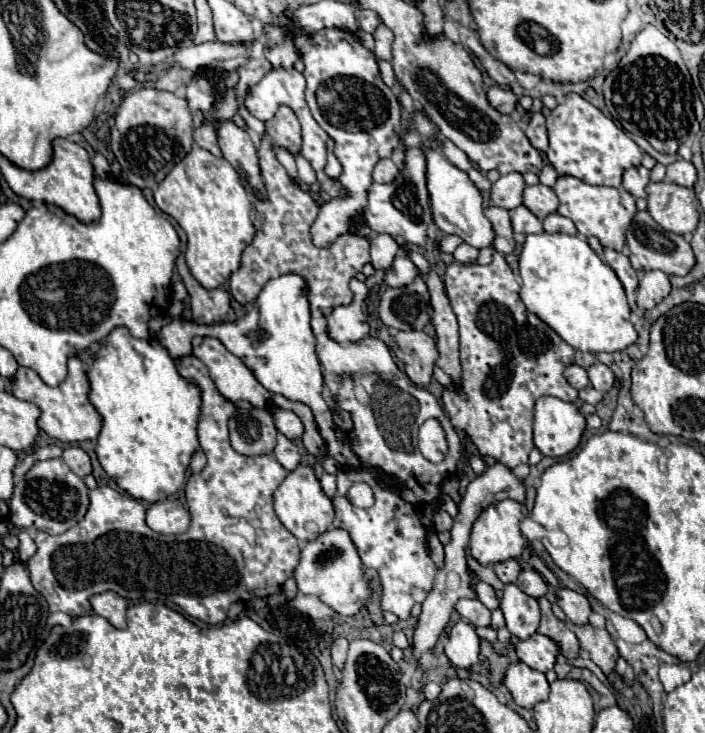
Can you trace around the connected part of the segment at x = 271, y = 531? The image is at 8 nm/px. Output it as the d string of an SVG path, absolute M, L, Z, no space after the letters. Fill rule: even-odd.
M189 355L189 357L179 359L179 361L177 361L177 371L179 371L179 375L183 375L187 381L191 381L193 385L197 385L199 391L201 391L201 415L199 415L199 425L197 425L197 437L199 437L199 445L201 445L203 453L207 455L207 465L205 465L199 473L193 473L193 475L189 477L189 481L187 481L187 509L189 509L189 515L191 515L191 525L189 525L189 529L187 529L183 535L159 535L159 533L151 531L151 529L145 525L145 511L143 511L143 505L141 505L139 501L129 499L129 497L123 497L119 491L115 491L115 489L111 489L111 487L107 487L107 485L105 485L105 487L97 487L95 491L89 493L91 505L89 505L87 515L85 515L75 527L71 527L69 531L65 531L65 533L61 533L61 535L49 535L49 533L45 533L45 531L37 531L37 535L35 535L37 553L25 563L25 567L27 567L27 571L29 571L29 577L31 577L33 587L47 599L47 605L49 605L49 611L51 611L51 613L63 611L63 613L67 613L69 617L87 615L87 613L91 613L91 607L87 607L87 601L89 601L91 595L103 593L103 591L115 591L117 595L125 597L127 601L135 601L135 603L137 603L137 601L151 601L151 603L169 603L169 605L177 605L177 607L181 607L181 609L183 609L189 617L193 617L193 619L199 619L199 621L203 621L203 623L207 623L207 625L221 625L221 623L225 621L225 617L227 617L227 609L231 607L231 603L237 603L237 601L247 603L247 601L251 601L253 597L259 597L259 595L261 595L261 597L269 597L269 595L279 593L279 591L283 589L283 583L291 577L293 569L297 567L297 563L299 563L299 545L297 545L297 539L283 527L283 523L279 523L279 519L277 519L275 511L273 511L273 493L275 493L275 487L279 487L279 483L283 483L283 479L287 477L287 471L283 469L283 465L281 465L273 455L245 457L245 455L235 453L235 449L233 449L231 443L229 443L229 429L227 429L227 423L229 423L231 415L235 415L237 407L235 407L231 401L227 401L227 399L217 391L215 383L211 381L211 377L209 377L209 373L207 373L207 367L205 367L197 357ZM241 517L249 519L249 523L255 527L255 535L257 535L257 537L271 537L271 543L269 543L269 545L263 543L263 541L255 541L255 547L243 549L243 551L241 551L241 555L243 555L243 565L239 565L239 559L235 559L235 557L229 553L229 549L225 549L225 547L221 545L221 543L223 543L223 529L225 529L227 525L233 525L233 523L239 521Z

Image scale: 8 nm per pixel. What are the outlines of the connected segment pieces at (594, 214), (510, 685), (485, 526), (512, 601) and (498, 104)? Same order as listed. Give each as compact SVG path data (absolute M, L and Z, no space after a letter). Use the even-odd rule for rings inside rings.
M557 177L557 183L553 187L555 195L559 197L559 213L563 217L569 217L579 235L583 237L597 237L603 247L623 251L625 243L625 231L637 213L635 199L631 193L627 193L623 187L605 187L605 185L589 185L575 177Z
M521 661L511 663L507 667L503 683L511 691L513 701L525 709L531 709L535 703L545 701L549 697L549 683L545 675L527 667Z
M503 499L499 503L493 503L491 507L485 507L479 517L475 519L475 527L471 529L471 555L481 561L483 565L495 565L513 557L519 557L523 553L525 539L519 531L519 523L523 519L521 505L513 499Z
M515 583L505 585L501 611L505 615L507 629L519 639L531 637L539 627L539 615L541 613L539 613L537 599L519 591L519 587Z
M501 87L487 89L487 99L499 113L505 113L505 115L511 115L517 105L517 97L513 95L513 91L505 91Z

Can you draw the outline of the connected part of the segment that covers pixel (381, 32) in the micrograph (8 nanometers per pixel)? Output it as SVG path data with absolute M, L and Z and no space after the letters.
M379 25L377 31L373 33L375 37L375 55L377 59L381 61L391 61L393 55L391 55L391 47L393 47L393 33L385 27L385 25Z

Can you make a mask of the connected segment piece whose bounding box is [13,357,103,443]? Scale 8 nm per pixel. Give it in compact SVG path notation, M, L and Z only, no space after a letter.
M77 357L69 359L69 375L59 387L49 387L33 369L19 367L17 379L13 383L13 395L17 399L27 399L35 403L41 409L41 417L37 421L39 427L49 437L61 443L81 443L87 439L97 439L103 427L103 417L99 415L99 411L95 411L95 407L91 407L91 401L87 399L87 371Z

